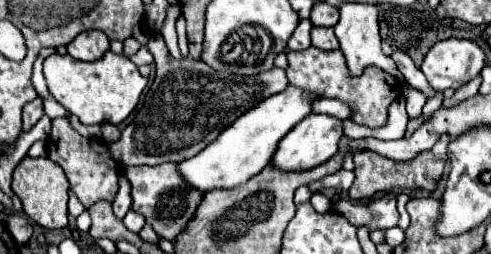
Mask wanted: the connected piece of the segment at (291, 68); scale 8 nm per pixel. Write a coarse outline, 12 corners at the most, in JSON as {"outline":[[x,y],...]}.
{"outline":[[340,50],[288,52],[290,86],[336,98],[352,122],[384,126],[402,94],[376,66],[350,76]]}

